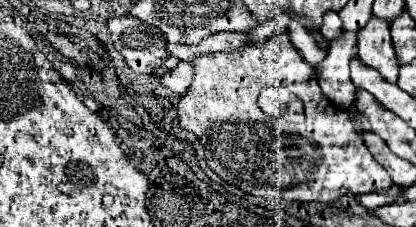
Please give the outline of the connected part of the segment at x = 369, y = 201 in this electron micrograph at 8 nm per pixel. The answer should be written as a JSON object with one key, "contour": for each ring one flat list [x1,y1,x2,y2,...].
{"contour":[[371,192,357,197,356,202,367,208,376,209,379,207,379,199,385,199,387,195,388,194]]}

